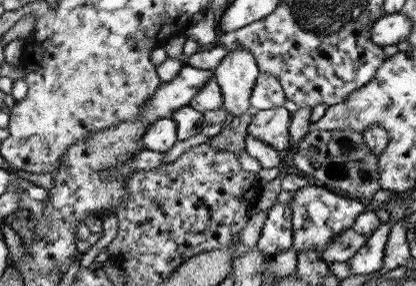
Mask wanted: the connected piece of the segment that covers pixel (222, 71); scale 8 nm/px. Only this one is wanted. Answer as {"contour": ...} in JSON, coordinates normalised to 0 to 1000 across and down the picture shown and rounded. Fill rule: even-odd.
{"contour":[[[565,168],[548,178],[512,252],[534,322],[538,385],[567,409],[603,374],[606,308],[625,252],[594,175]]]}

